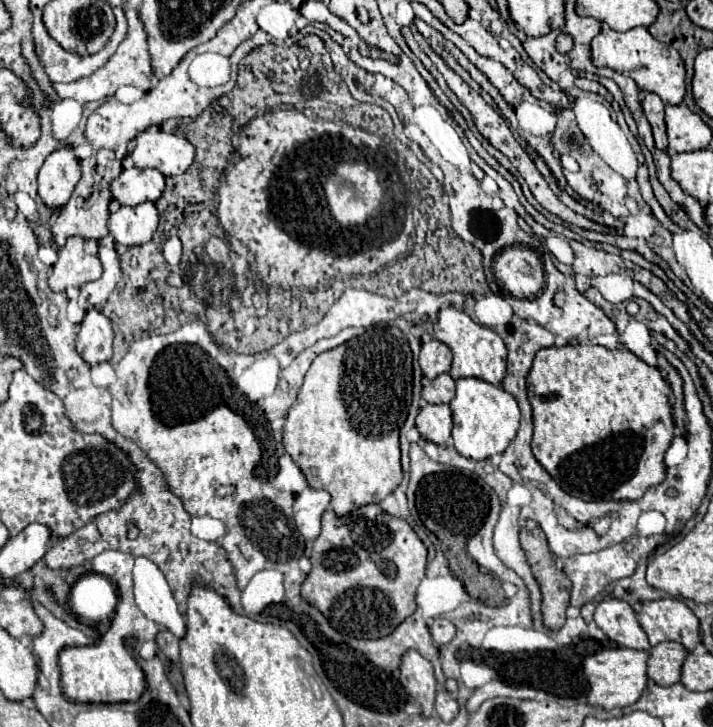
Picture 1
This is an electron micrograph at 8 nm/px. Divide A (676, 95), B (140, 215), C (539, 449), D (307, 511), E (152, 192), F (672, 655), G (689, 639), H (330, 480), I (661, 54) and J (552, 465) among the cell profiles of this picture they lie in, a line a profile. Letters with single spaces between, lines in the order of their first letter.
A I
B
C J
D
E
F
G
H

